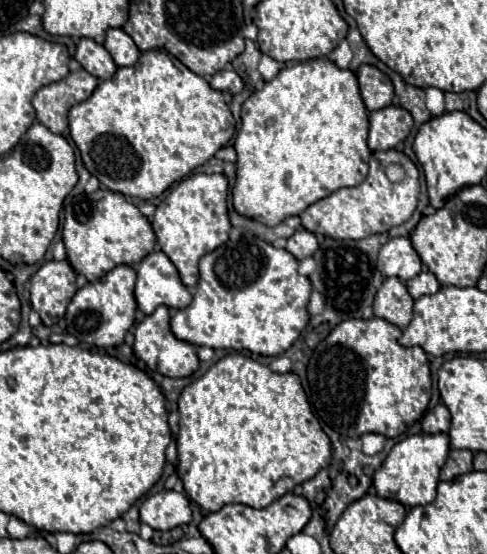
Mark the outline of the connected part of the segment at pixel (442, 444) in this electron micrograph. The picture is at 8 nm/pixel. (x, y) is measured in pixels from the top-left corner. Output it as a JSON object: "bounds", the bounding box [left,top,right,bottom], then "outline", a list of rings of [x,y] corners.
{"bounds":[373,435,449,507],"outline":[[[413,435],[399,441],[373,475],[373,487],[381,499],[399,501],[405,507],[429,505],[435,499],[439,471],[449,455],[449,435]]]}

